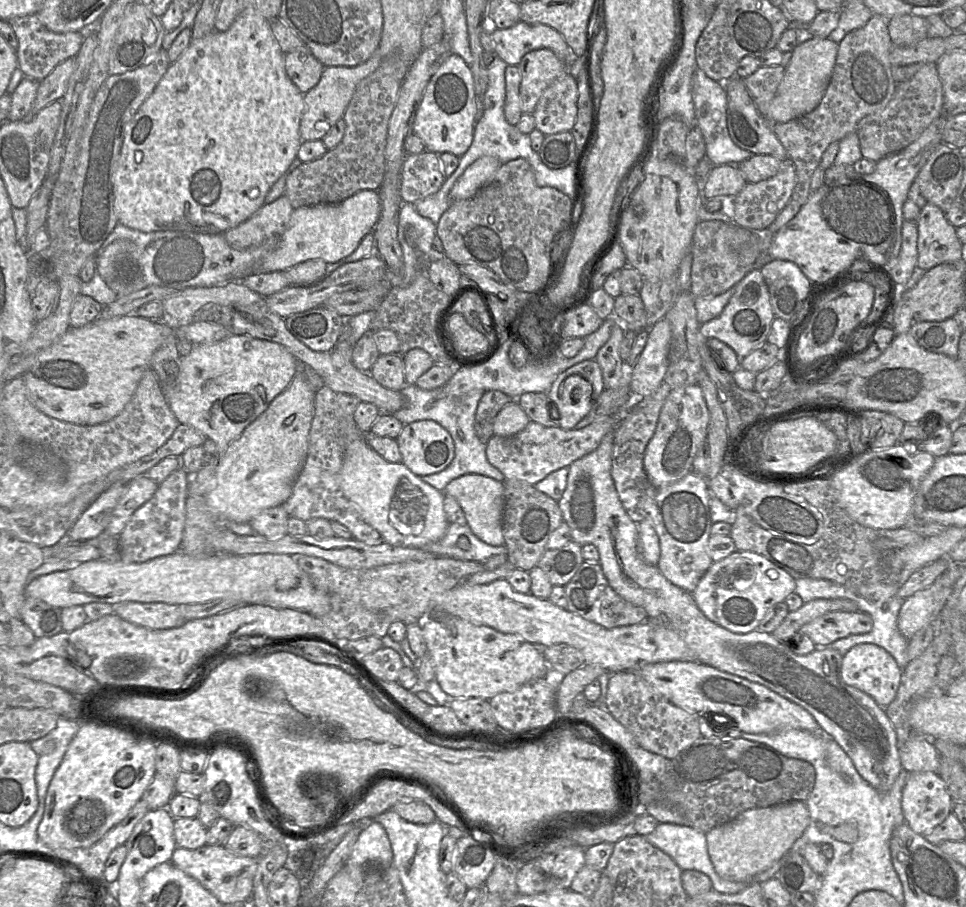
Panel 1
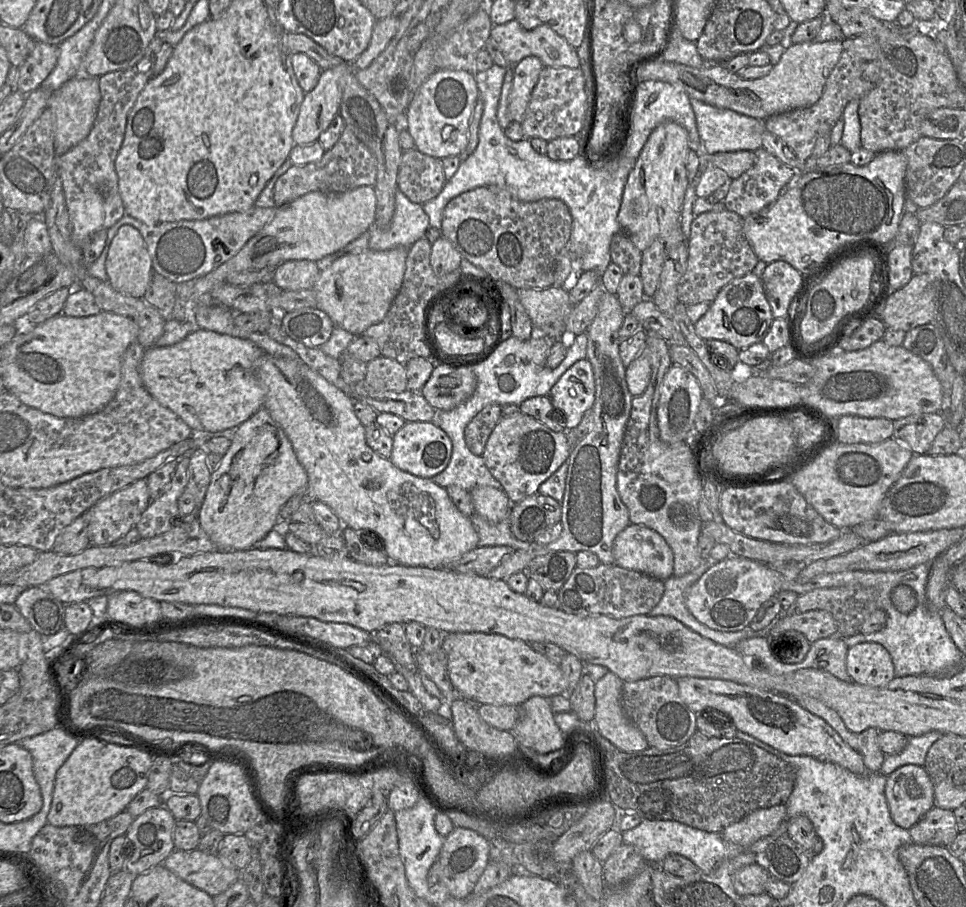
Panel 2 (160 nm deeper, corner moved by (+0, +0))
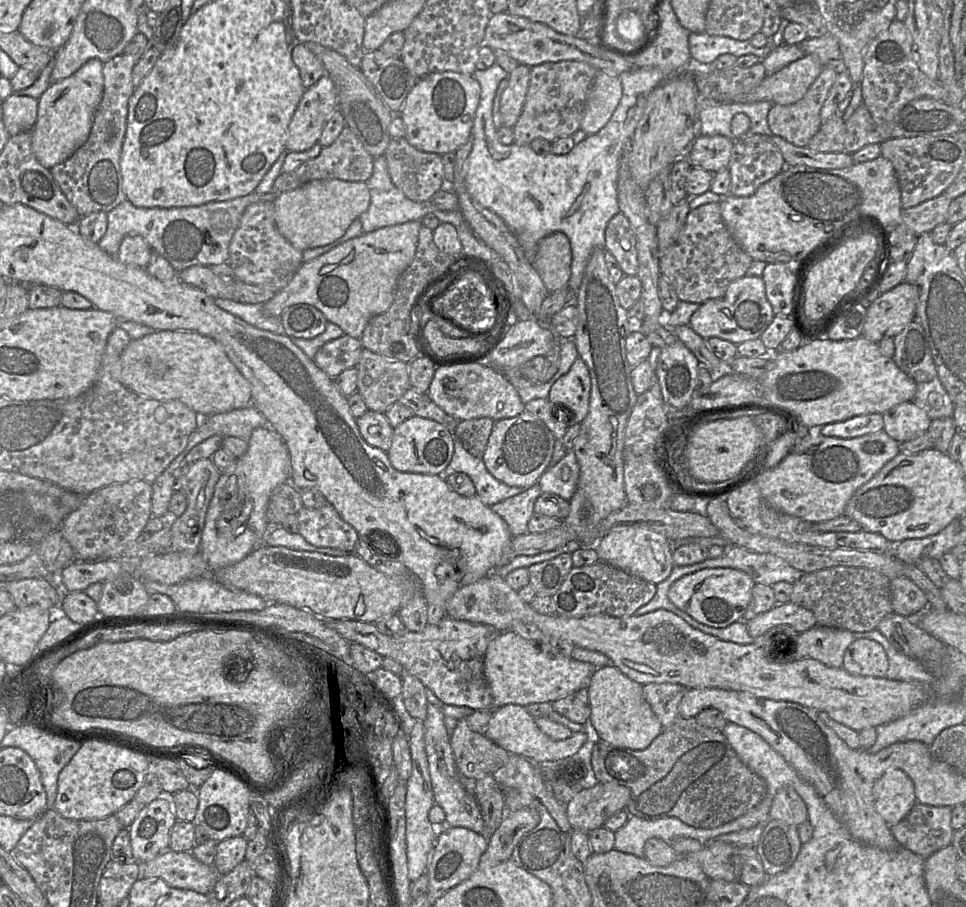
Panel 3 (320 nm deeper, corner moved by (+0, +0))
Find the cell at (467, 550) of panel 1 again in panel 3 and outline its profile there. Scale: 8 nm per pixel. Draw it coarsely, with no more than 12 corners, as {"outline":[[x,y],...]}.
{"outline":[[535,484],[490,508],[506,522],[512,537],[528,532]]}

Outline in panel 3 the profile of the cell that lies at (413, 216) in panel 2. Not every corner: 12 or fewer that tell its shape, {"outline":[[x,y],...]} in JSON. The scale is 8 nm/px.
{"outline":[[384,155],[366,183],[363,233],[421,221],[434,208],[393,184]]}

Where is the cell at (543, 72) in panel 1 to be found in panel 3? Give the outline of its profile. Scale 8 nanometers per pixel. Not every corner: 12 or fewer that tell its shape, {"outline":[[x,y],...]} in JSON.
{"outline":[[530,68],[508,75],[500,99],[502,126],[513,128],[526,98]]}

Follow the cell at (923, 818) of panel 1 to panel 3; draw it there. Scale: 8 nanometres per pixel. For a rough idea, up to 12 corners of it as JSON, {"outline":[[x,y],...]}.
{"outline":[[888,769],[872,789],[877,813],[900,822],[917,802],[910,777]]}

